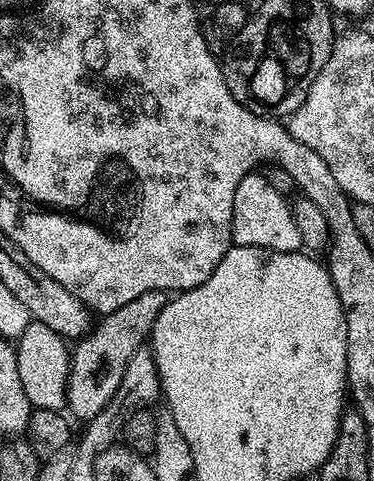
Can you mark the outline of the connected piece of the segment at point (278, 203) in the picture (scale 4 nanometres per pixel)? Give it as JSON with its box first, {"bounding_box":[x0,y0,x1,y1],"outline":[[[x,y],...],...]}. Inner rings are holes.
{"bounding_box":[231,173,303,251],"outline":[[[261,173],[239,181],[239,189],[235,189],[235,205],[231,209],[231,233],[238,247],[258,247],[268,251],[301,251],[303,247],[290,200],[279,194]]]}

